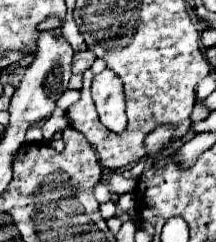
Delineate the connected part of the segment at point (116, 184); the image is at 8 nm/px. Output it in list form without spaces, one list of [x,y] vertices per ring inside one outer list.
[[[113,171],[108,175],[108,187],[111,193],[127,194],[127,192],[135,192],[137,180],[127,180],[121,176],[121,172]]]

